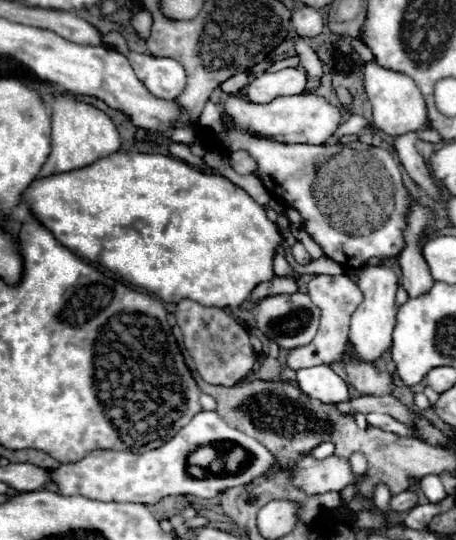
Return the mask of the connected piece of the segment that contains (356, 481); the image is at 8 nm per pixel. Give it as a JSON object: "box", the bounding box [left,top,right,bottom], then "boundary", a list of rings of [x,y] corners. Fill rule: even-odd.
{"box":[289,453,365,495],"boundary":[[[311,453],[303,455],[295,467],[289,469],[291,483],[301,489],[305,495],[343,491],[349,485],[359,487],[365,481],[363,475],[355,475],[351,471],[351,463],[345,457],[331,455],[323,461],[315,459]]]}

